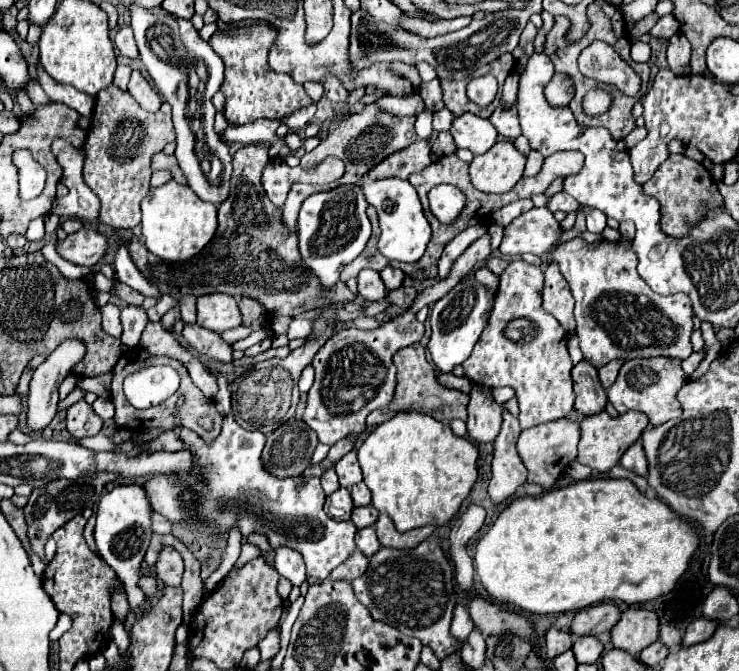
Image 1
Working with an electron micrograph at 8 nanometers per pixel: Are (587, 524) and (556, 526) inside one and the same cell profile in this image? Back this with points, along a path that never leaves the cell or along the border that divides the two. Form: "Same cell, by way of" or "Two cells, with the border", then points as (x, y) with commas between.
Same cell, by way of (572, 528)

